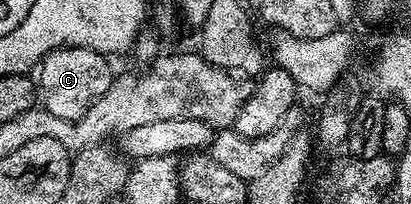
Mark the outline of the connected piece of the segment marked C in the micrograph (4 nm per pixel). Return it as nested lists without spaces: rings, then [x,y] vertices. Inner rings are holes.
[[[55,48],[37,68],[37,96],[43,111],[62,120],[79,120],[109,90],[112,62],[106,55],[87,48]]]

